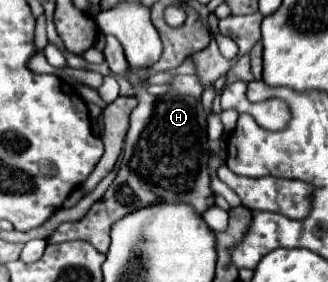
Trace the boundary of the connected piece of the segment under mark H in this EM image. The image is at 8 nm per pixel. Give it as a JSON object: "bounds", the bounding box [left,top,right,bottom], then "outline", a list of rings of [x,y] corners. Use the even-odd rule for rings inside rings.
{"bounds":[47,35,213,253],"outline":[[[107,35],[107,47],[103,51],[109,69],[115,75],[125,75],[127,81],[135,87],[135,97],[139,105],[131,113],[131,127],[125,139],[125,149],[119,165],[119,173],[103,199],[99,199],[83,219],[61,223],[55,233],[47,239],[51,243],[65,241],[87,241],[97,247],[101,253],[109,249],[109,229],[113,221],[125,217],[125,213],[133,213],[133,209],[141,209],[151,205],[151,201],[185,201],[193,205],[199,213],[207,211],[213,205],[213,189],[211,175],[207,171],[207,159],[211,151],[207,147],[207,115],[197,97],[189,95],[161,95],[155,97],[147,93],[147,85],[139,79],[123,53],[117,37]],[[129,189],[135,193],[135,203],[129,203]]]}

